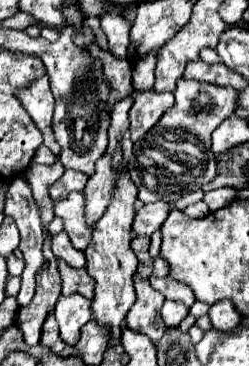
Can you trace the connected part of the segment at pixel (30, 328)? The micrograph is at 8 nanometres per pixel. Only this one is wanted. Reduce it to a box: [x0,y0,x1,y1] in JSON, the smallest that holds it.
[17,230,61,346]

